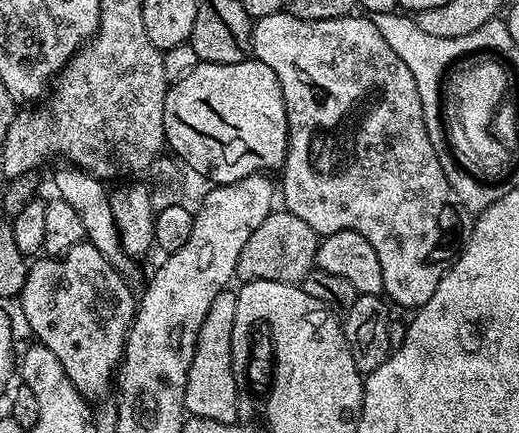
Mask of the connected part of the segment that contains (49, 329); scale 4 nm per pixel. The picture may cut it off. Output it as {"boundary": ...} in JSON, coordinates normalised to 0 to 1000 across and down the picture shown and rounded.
{"boundary":[[[170,557],[139,566],[121,589],[110,594],[73,594],[52,614],[50,647],[42,661],[39,697],[42,727],[58,753],[64,781],[83,792],[116,834],[123,861],[131,861],[131,880],[146,889],[146,898],[168,926],[197,921],[214,910],[216,878],[235,836],[235,813],[243,806],[243,769],[262,716],[262,681],[250,674],[235,628],[224,624]]]}

